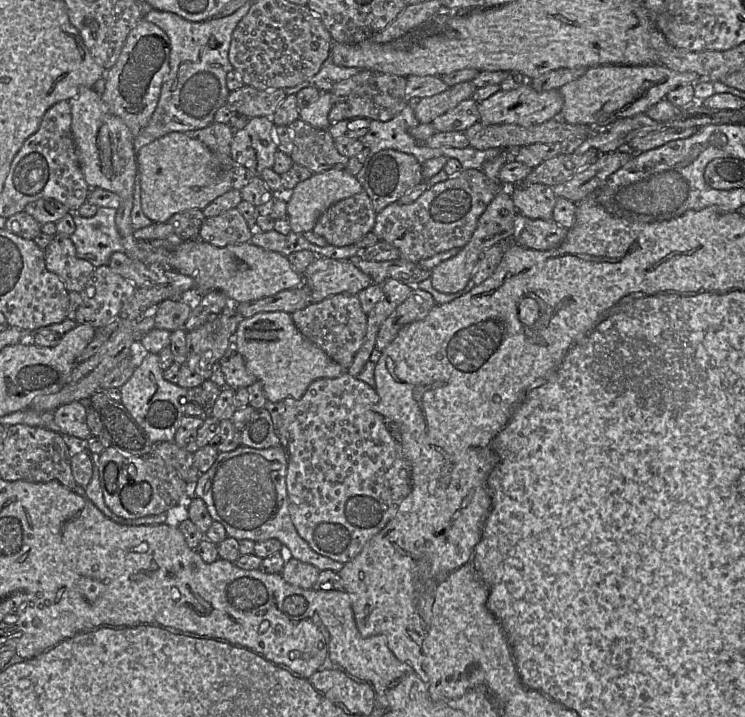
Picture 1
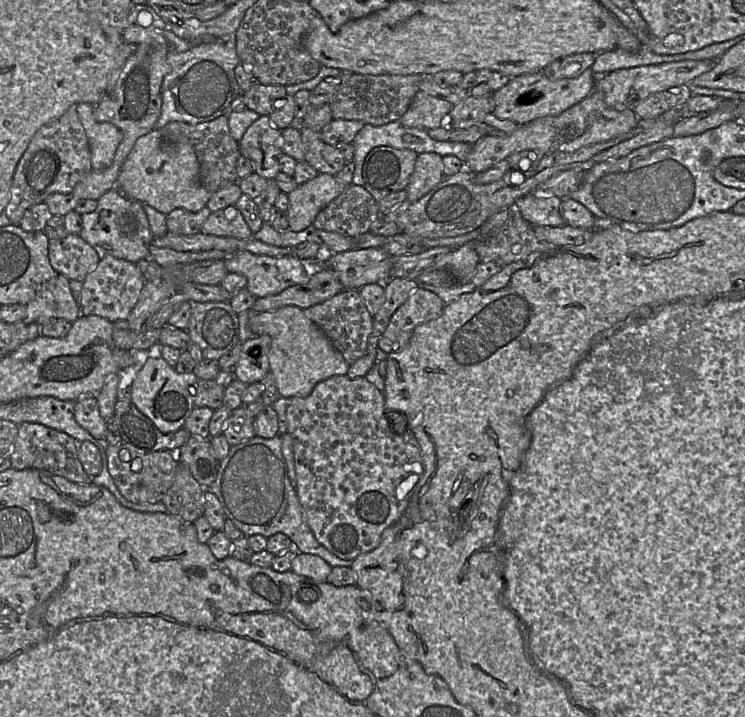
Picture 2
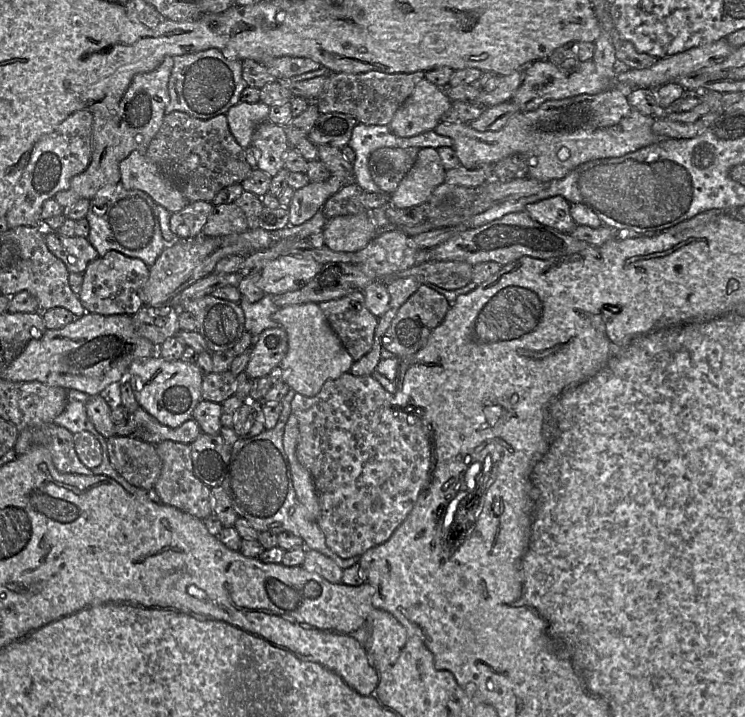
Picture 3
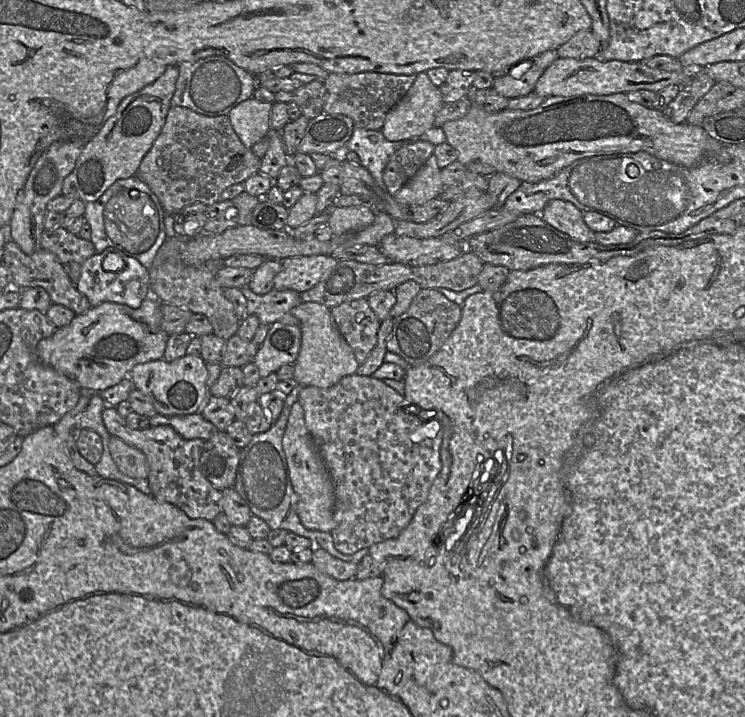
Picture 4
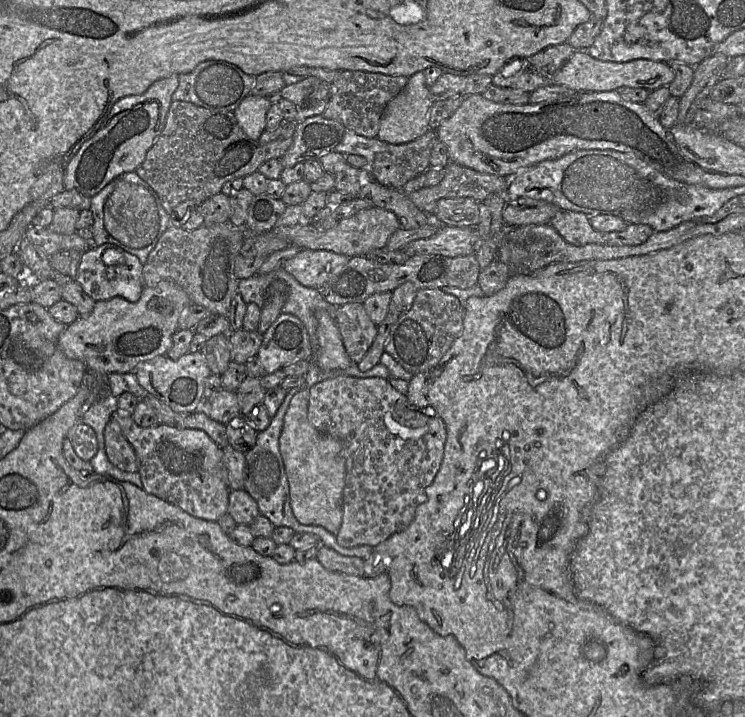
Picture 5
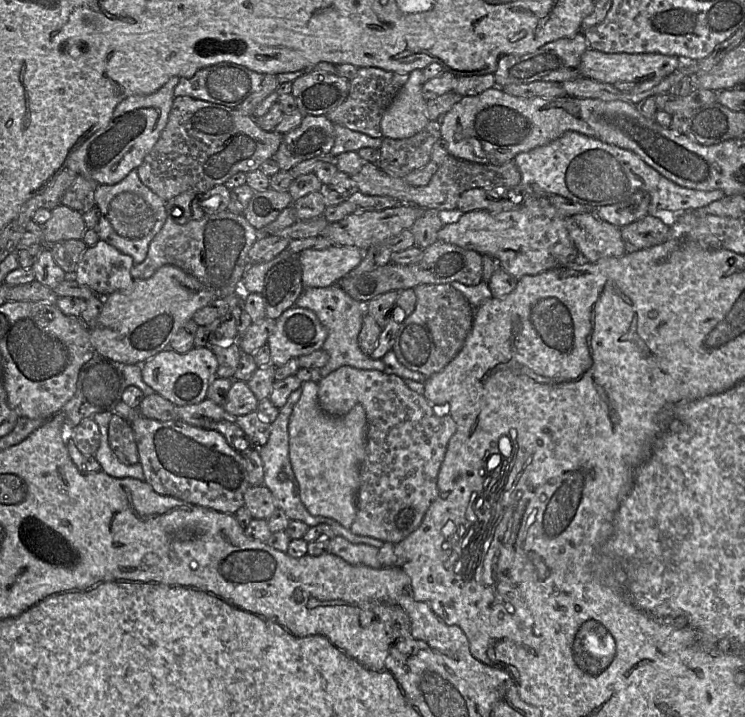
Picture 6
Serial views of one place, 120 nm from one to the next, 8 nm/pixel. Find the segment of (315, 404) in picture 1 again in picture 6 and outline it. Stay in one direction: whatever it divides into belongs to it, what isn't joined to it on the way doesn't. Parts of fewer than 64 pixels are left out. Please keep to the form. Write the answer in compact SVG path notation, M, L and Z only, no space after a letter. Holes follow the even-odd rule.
M343 366L322 378L318 385L319 406L326 414L341 417L357 404L362 405L366 412L366 455L360 467L356 517L349 529L356 535L397 544L420 526L426 511L438 496L438 473L448 443L456 431L456 423L449 414L437 416L433 404L408 388L404 379L394 374Z

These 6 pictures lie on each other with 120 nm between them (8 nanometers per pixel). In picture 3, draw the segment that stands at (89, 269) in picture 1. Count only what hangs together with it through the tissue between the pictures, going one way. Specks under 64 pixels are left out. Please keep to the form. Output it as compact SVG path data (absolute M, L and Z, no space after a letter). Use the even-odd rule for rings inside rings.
M45 231L45 242L50 252L65 264L69 273L84 273L88 265L99 258L98 251L84 237L66 237L55 231Z

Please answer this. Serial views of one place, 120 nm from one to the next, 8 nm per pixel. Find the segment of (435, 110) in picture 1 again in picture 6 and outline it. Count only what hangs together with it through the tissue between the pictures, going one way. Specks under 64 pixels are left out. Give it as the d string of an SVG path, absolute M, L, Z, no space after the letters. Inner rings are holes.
M413 70L409 75L408 81L383 115L383 137L409 138L419 133L429 122L427 101L422 94L423 70Z

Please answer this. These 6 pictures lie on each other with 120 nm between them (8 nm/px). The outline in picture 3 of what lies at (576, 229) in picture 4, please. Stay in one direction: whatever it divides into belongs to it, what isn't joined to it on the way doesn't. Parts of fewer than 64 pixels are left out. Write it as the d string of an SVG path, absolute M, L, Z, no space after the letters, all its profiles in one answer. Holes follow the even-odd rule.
M554 196L526 206L529 216L562 233L570 234L577 226L570 213L570 203L562 196Z

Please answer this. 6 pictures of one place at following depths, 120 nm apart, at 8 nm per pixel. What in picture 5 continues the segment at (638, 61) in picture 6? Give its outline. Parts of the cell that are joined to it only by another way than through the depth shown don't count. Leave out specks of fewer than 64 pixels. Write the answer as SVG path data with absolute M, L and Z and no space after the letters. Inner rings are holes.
M576 50L554 78L553 84L566 86L576 92L617 91L621 87L645 88L653 91L668 86L675 78L667 63L647 59L627 62L601 61L590 56L585 50Z

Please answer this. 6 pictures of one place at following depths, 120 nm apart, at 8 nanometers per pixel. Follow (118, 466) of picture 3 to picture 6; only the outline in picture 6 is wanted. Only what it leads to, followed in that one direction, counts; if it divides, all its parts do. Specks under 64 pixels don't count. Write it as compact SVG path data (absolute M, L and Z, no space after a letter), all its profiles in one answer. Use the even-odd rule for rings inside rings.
M113 414L109 422L110 448L125 465L134 465L139 462L137 444L131 424L117 414Z

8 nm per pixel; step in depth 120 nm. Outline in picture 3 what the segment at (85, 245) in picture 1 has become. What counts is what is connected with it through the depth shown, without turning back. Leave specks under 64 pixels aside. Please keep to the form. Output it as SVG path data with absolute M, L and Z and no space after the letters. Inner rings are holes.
M120 182L115 186L102 188L91 199L90 208L85 219L89 222L90 231L87 240L98 251L99 257L105 256L109 251L118 251L126 256L137 258L151 267L167 246L159 224L158 212L150 205L157 205L147 193L140 190L126 189Z

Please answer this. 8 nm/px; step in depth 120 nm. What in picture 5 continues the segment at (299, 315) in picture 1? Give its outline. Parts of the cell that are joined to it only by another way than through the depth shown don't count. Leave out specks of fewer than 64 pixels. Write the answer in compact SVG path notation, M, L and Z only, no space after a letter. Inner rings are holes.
M348 303L336 308L334 319L343 338L348 356L360 362L373 344L378 326L371 320L362 303Z

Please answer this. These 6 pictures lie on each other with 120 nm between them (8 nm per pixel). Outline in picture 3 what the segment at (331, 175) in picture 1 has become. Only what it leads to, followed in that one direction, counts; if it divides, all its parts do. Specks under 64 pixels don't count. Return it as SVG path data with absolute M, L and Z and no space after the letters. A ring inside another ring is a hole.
M327 181L310 182L297 189L288 207L289 224L298 226L309 221L319 210L322 210L330 196Z

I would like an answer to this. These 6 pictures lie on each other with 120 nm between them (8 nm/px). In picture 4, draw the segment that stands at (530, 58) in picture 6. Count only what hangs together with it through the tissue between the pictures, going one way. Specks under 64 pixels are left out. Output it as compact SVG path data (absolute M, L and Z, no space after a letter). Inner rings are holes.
M556 50L545 51L514 66L508 75L496 77L492 88L500 95L513 99L534 91L544 71L558 59Z

